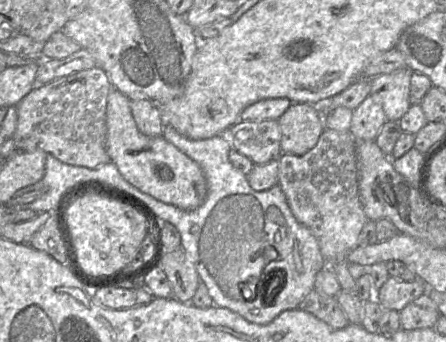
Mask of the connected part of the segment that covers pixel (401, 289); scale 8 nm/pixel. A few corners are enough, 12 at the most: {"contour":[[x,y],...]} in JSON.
{"contour":[[389,276],[374,297],[384,310],[400,312],[423,295],[419,279]]}

